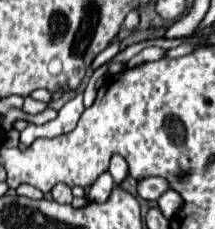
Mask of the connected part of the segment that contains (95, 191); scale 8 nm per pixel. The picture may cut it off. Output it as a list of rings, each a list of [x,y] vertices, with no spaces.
[[[104,172],[92,186],[90,186],[90,194],[88,194],[88,200],[92,202],[106,202],[110,192],[114,188],[114,180],[108,172]]]

